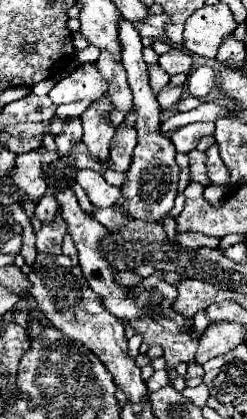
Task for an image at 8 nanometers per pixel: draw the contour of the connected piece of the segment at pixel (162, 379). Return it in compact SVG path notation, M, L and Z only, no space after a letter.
M155 371L155 373L149 377L149 381L147 381L149 391L159 391L159 389L163 389L165 385L169 385L165 371Z

